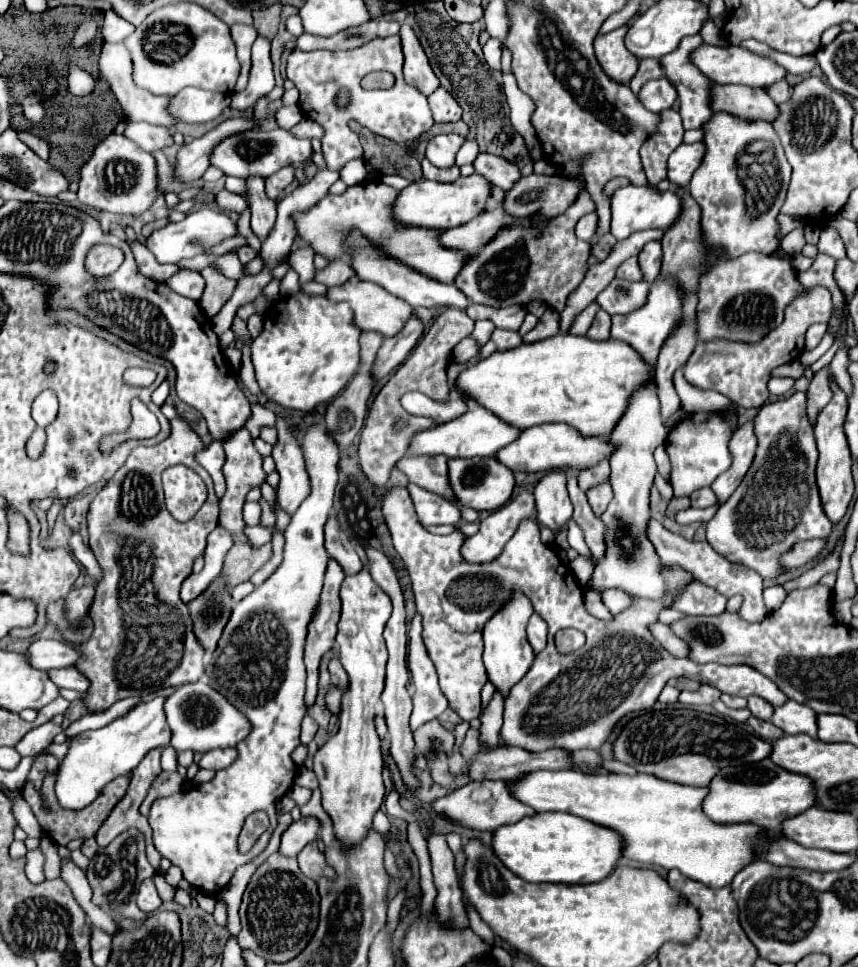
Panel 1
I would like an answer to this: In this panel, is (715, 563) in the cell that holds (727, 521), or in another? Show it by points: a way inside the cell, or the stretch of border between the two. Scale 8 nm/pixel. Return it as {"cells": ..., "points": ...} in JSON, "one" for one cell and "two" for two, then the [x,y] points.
{"cells":"two","points":[[706,541],[729,562],[751,568],[764,580]]}

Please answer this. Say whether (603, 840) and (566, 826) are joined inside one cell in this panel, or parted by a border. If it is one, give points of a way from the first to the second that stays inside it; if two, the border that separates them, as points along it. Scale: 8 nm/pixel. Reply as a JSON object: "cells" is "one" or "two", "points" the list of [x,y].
{"cells":"one","points":[[585,836]]}

